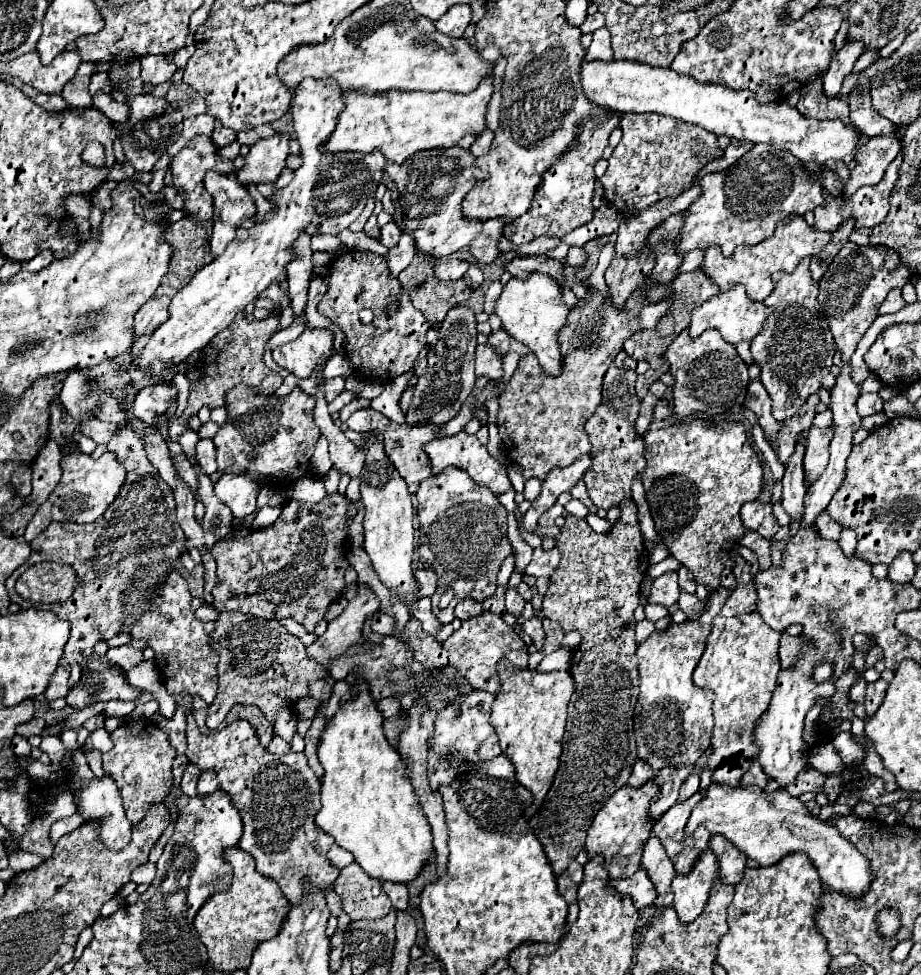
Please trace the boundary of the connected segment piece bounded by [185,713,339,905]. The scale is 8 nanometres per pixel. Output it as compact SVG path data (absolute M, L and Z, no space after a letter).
M187 715L187 751L185 757L193 761L201 771L213 769L219 777L221 789L227 791L233 797L233 805L241 811L243 819L243 837L239 841L239 847L253 855L257 863L257 871L265 877L271 877L279 883L283 895L289 899L289 903L299 903L303 885L301 879L309 877L319 889L325 889L329 883L333 883L339 875L339 869L333 867L327 861L327 851L333 845L333 841L317 841L321 835L321 829L315 825L315 813L321 807L319 801L319 779L307 765L305 753L293 753L289 751L285 757L269 753L265 747L261 747L257 733L253 731L253 725L247 721L233 721L221 731L213 733L201 733L193 715Z

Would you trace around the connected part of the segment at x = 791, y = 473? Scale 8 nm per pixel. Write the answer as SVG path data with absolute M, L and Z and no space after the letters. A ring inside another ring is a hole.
M803 441L797 443L795 453L785 465L785 475L783 475L783 509L793 521L801 521L801 511L805 509L805 469L803 469L803 455L805 455L805 445Z

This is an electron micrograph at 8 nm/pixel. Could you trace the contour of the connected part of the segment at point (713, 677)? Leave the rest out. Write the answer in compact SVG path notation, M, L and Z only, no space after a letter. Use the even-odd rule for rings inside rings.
M733 555L733 575L737 579L737 587L727 597L723 609L713 619L713 631L705 641L705 651L701 655L699 665L693 673L693 683L697 687L713 689L713 755L709 757L709 769L713 771L715 783L739 785L739 779L749 769L749 763L757 759L757 747L753 741L753 725L757 715L761 715L771 701L777 673L781 671L777 649L779 649L779 631L773 631L763 623L757 611L757 593L753 587L751 565L741 557Z

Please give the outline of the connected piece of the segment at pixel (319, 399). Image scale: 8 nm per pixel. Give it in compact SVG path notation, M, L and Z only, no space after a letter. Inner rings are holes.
M319 385L315 391L315 423L321 429L321 433L327 437L329 441L329 457L333 461L333 465L339 471L349 473L351 477L357 477L365 465L365 451L369 449L369 445L373 443L373 437L369 437L369 441L365 443L363 449L355 447L353 441L349 441L343 431L333 423L331 413L327 411L327 401L323 395L323 387Z

